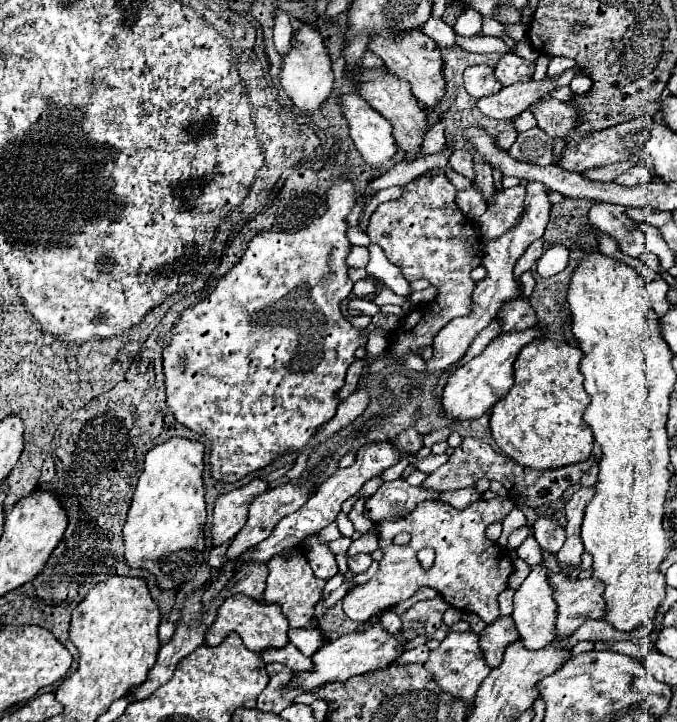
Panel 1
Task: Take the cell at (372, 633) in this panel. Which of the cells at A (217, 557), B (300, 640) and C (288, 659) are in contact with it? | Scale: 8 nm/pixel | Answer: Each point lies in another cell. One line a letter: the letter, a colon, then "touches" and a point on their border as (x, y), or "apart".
A: apart
B: touches (318, 650)
C: touches (308, 671)

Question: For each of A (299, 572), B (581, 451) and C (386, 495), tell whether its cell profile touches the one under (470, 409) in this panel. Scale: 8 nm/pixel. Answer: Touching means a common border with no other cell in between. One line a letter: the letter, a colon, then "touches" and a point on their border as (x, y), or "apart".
A: apart
B: touches (512, 370)
C: apart

